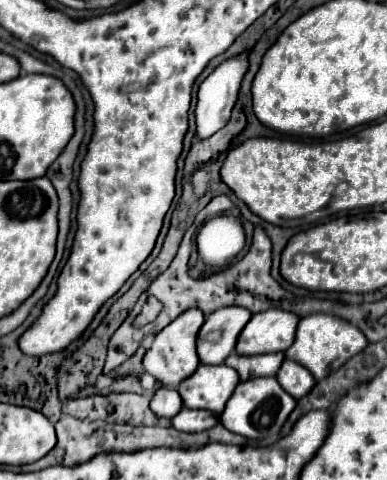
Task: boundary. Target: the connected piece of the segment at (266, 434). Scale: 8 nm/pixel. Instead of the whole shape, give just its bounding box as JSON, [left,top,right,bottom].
[221,378,295,444]

